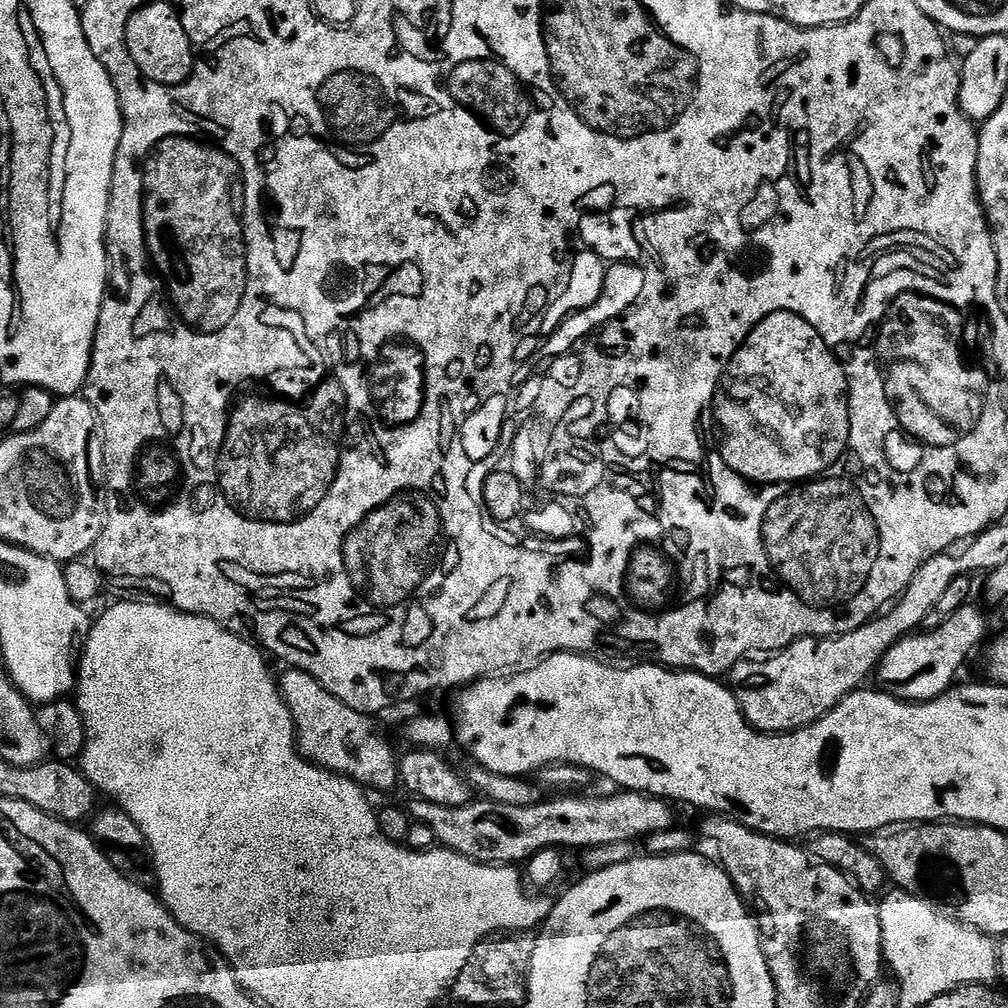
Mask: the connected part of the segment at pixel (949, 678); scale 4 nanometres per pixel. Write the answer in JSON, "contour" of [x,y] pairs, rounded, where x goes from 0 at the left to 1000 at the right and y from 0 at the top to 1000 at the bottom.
{"contour":[[[965,601],[951,603],[940,615],[936,615],[930,623],[914,626],[897,632],[879,648],[867,668],[872,686],[881,688],[891,694],[916,696],[937,689],[949,678],[948,670],[956,659],[956,654],[977,638],[980,615]]]}

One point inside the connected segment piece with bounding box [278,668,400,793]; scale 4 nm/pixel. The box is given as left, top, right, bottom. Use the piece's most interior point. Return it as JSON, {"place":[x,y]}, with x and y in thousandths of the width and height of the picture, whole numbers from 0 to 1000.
{"place":[330,730]}

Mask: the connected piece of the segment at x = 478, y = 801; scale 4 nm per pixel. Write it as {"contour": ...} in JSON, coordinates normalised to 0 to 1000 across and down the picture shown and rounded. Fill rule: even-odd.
{"contour":[[[615,784],[610,788],[612,790],[607,790],[604,794],[598,794],[595,790],[579,790],[583,788],[556,788],[553,789],[556,790],[553,794],[541,792],[535,798],[526,800],[502,800],[483,792],[472,792],[467,798],[453,802],[410,793],[407,810],[412,816],[427,819],[427,823],[431,823],[434,834],[448,845],[458,847],[476,857],[497,859],[516,859],[534,846],[545,843],[561,843],[560,841],[582,843],[589,839],[635,835],[645,827],[653,827],[655,823],[665,823],[669,820],[668,799],[664,795],[653,790],[622,784]]]}

